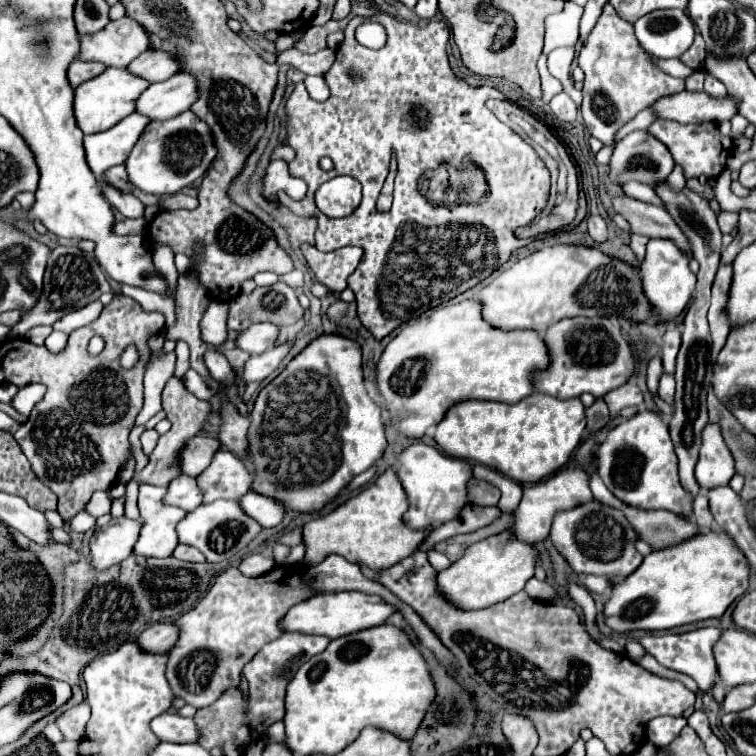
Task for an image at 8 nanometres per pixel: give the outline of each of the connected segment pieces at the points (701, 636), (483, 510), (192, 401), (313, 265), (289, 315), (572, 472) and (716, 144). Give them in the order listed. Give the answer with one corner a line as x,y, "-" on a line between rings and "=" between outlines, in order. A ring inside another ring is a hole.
699,628
699,630
685,632
685,634
647,636
647,638
641,638
639,642
645,648
645,652
651,654
659,664
691,676
697,682
699,690
711,690
715,680
719,678
719,672
717,672
717,666
713,660
713,642
717,642
719,636
721,636
719,628
=
467,504
455,520
449,520
449,522
441,524
439,528
435,528
421,548
431,548
435,542
441,542
441,540
457,536
457,534
469,534
477,528
483,528
483,526
491,524
499,516
501,516
501,512
495,506
=
171,378
169,384
165,384
163,388
163,410
167,412
167,420
173,424
171,430
167,434
163,434
159,438
159,444
157,448
153,450
153,454
149,456
149,464
143,468
143,472
135,478
135,480
129,480
127,484
127,504
125,504
125,516
137,516
137,484
141,480
145,480
147,484
153,484
153,486
169,486
169,482
177,476
181,476
181,468
179,468
179,454
183,452
185,444
195,438
203,426
207,424
207,418
211,414
211,404
209,402
203,402
199,398
195,398
185,386
183,386
183,380
179,378
=
305,244
303,254
315,278
335,294
347,288
347,278
361,260
361,250
355,252
355,248
341,248
337,252
321,252
314,246
=
277,282
269,288
255,288
251,294
233,298
229,302
229,330
243,332
257,322
289,326
301,320
303,314
295,290
285,282
=
567,466
553,474
551,478
523,488
523,500
515,510
515,524
509,528
519,540
525,540
529,544
537,544
549,536
551,530
551,520
559,510
569,510
579,504
585,504
593,500
589,492
589,478
585,476
585,468
575,468
=
657,120
649,126
649,134
667,144
673,154
673,160
683,166
687,178
697,178
701,174
705,174
707,178
717,178
723,172
725,160
731,154
733,146
729,138
721,136
715,124
679,124
673,120

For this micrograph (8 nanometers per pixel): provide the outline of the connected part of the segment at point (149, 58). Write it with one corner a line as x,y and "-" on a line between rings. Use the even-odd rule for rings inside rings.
149,50
137,56
133,64
129,64
129,72
149,80
149,82
163,82
177,72
181,72
181,62
163,50

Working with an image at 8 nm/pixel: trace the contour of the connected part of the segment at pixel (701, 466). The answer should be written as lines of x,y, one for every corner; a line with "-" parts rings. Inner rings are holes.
707,424
701,434
701,440
703,442
699,450
699,462
695,468
695,476
701,484
701,490
707,492
709,488
727,486
735,474
735,464
721,436
719,424

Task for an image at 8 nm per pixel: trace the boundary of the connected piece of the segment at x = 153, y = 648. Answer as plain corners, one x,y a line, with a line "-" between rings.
161,622
161,624
153,624
149,626
141,636
139,636
139,644
141,648
145,648
145,652
165,652
171,646
175,646
179,638
179,628
175,622

